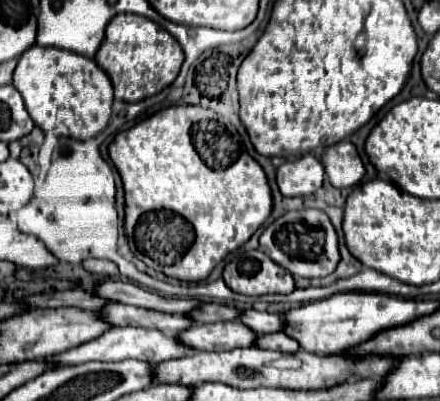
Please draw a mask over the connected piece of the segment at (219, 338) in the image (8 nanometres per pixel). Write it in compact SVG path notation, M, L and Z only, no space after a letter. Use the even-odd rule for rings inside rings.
M218 322L218 324L194 324L180 332L182 340L194 350L224 352L234 348L250 348L256 344L256 334L240 322Z

